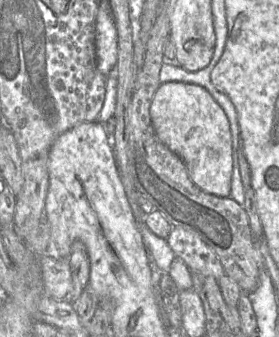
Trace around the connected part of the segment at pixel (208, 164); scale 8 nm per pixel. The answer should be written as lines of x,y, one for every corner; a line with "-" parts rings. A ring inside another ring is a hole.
162,83
152,100
150,118
158,139
185,163
192,181
203,191
229,197
233,174
233,141
226,113
201,85

